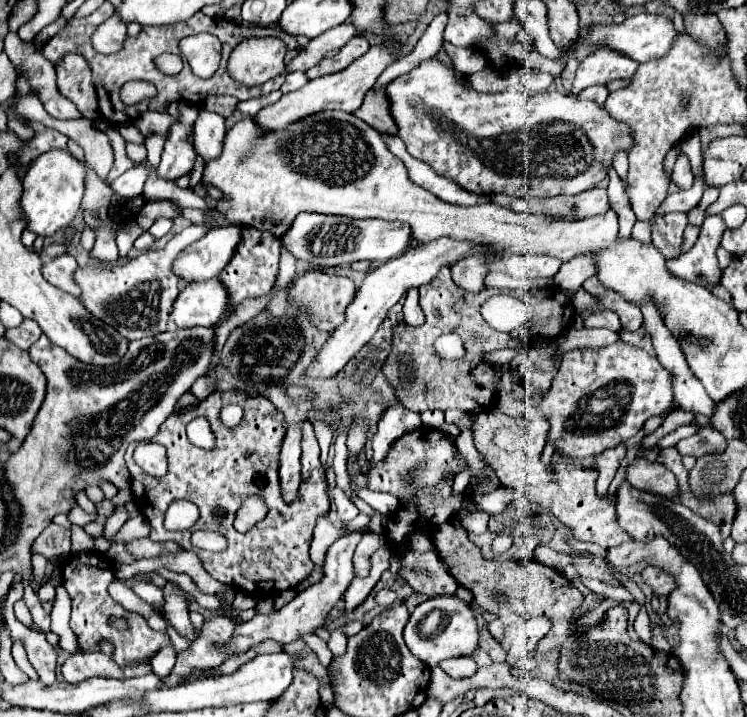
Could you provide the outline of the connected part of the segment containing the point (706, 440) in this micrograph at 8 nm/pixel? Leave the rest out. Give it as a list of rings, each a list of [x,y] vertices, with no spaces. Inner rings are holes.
[[[704,427],[696,435],[678,441],[676,449],[680,455],[700,457],[706,453],[720,453],[726,449],[726,445],[724,445],[724,437],[720,431],[716,431],[712,427]]]

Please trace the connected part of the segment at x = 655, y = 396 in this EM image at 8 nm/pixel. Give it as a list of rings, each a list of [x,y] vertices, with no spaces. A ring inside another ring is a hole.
[[[622,339],[602,349],[580,347],[562,353],[560,369],[552,385],[536,405],[550,423],[546,441],[568,459],[586,459],[610,449],[636,435],[648,417],[662,415],[670,407],[676,409],[670,373],[656,357]],[[612,381],[620,383],[612,385]]]

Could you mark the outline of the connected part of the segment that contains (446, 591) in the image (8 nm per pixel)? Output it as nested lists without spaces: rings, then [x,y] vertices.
[[[402,551],[402,567],[406,571],[406,581],[412,581],[410,567],[412,565],[428,565],[428,579],[426,577],[416,577],[414,583],[408,583],[414,591],[418,593],[426,593],[430,597],[434,595],[454,595],[458,589],[458,583],[452,579],[452,575],[448,573],[448,567],[444,565],[444,561],[440,561],[440,555],[434,551],[428,553],[414,553],[414,551]]]

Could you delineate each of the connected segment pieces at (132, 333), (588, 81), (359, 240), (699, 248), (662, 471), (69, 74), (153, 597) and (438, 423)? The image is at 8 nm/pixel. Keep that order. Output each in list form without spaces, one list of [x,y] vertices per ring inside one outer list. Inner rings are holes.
[[[206,221],[206,225],[190,225],[182,233],[174,235],[162,249],[142,253],[122,265],[78,267],[76,283],[82,289],[82,305],[100,321],[114,325],[118,333],[122,333],[126,339],[152,337],[160,331],[166,331],[166,323],[182,283],[182,279],[172,271],[172,265],[190,243],[206,235],[210,229],[210,221]]]
[[[598,47],[580,63],[574,79],[572,93],[578,93],[590,85],[604,85],[610,79],[628,79],[636,73],[638,63],[610,47]]]
[[[300,213],[288,231],[286,245],[300,261],[308,261],[314,267],[324,265],[348,265],[352,261],[390,261],[402,255],[412,243],[412,229],[406,223],[390,223],[382,219],[350,219],[340,215],[316,215]]]
[[[720,215],[706,217],[694,247],[688,253],[680,255],[678,259],[666,261],[668,271],[684,281],[692,281],[702,287],[720,285],[722,269],[716,259],[716,249],[720,247],[720,239],[724,231],[726,231],[726,223]]]
[[[636,457],[628,467],[626,467],[626,479],[644,491],[652,491],[664,497],[674,497],[676,495],[676,477],[658,461],[650,461],[646,457]]]
[[[76,53],[64,55],[56,65],[58,89],[64,97],[68,97],[84,117],[98,119],[98,99],[92,83],[90,63]]]
[[[138,583],[132,587],[132,590],[144,601],[160,609],[160,615],[165,618],[164,615],[164,596],[163,590],[154,584]]]
[[[426,410],[420,414],[424,427],[439,428],[445,423],[445,415],[440,410]]]

